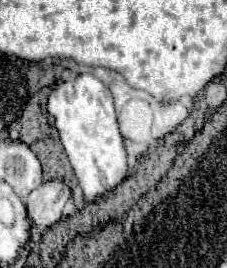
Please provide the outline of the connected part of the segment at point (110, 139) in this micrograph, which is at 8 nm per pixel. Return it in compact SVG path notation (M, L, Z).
M80 73L74 79L62 81L58 85L52 87L50 95L48 95L48 115L54 119L54 127L60 135L60 141L66 149L66 155L70 159L70 165L78 177L78 183L84 191L84 199L86 201L94 201L98 195L104 195L106 191L114 189L118 183L122 183L122 179L128 175L128 165L126 165L126 149L124 149L124 141L118 129L118 121L116 121L116 111L114 111L114 99L110 89L98 81L94 75L90 73Z

